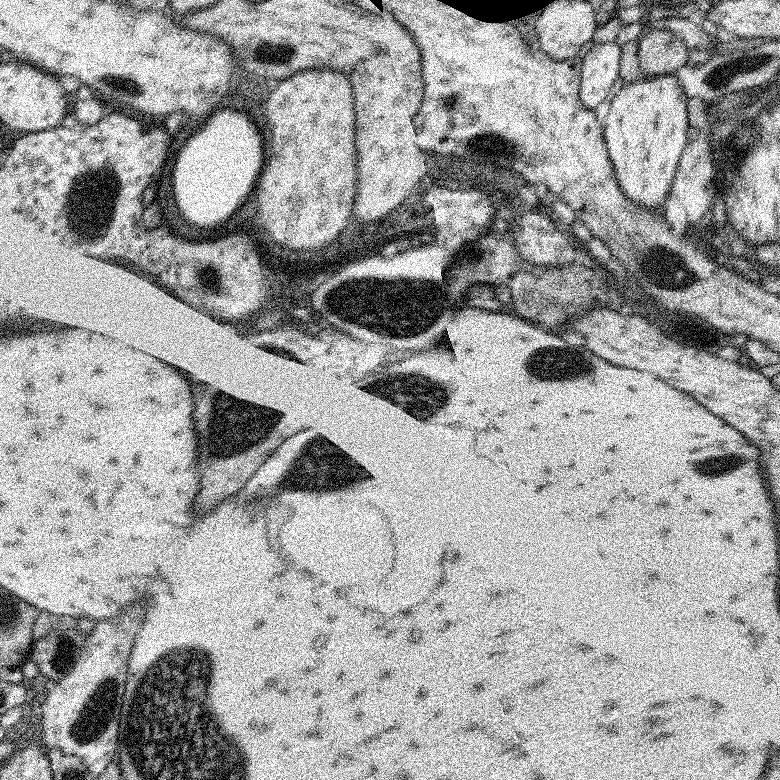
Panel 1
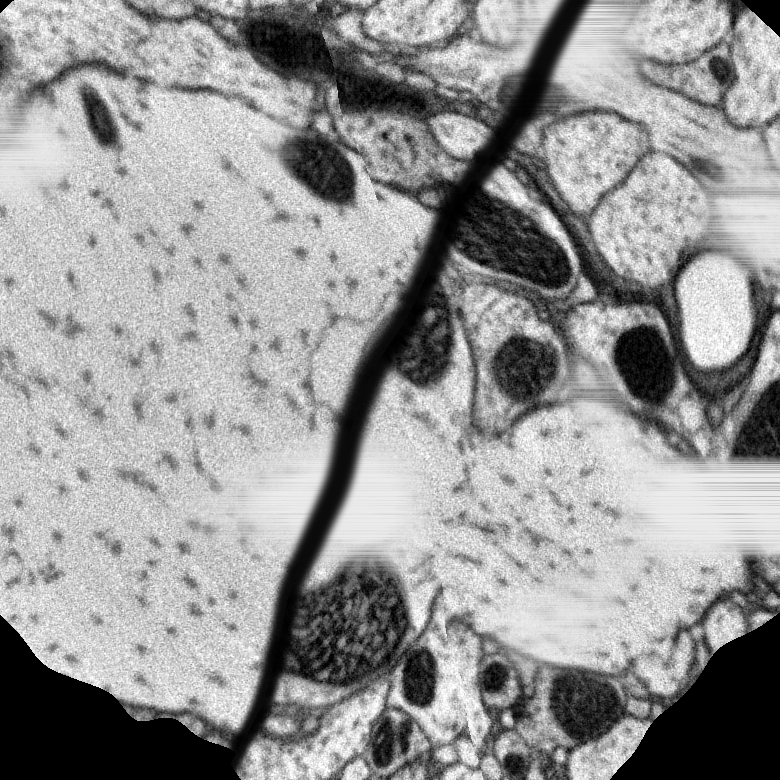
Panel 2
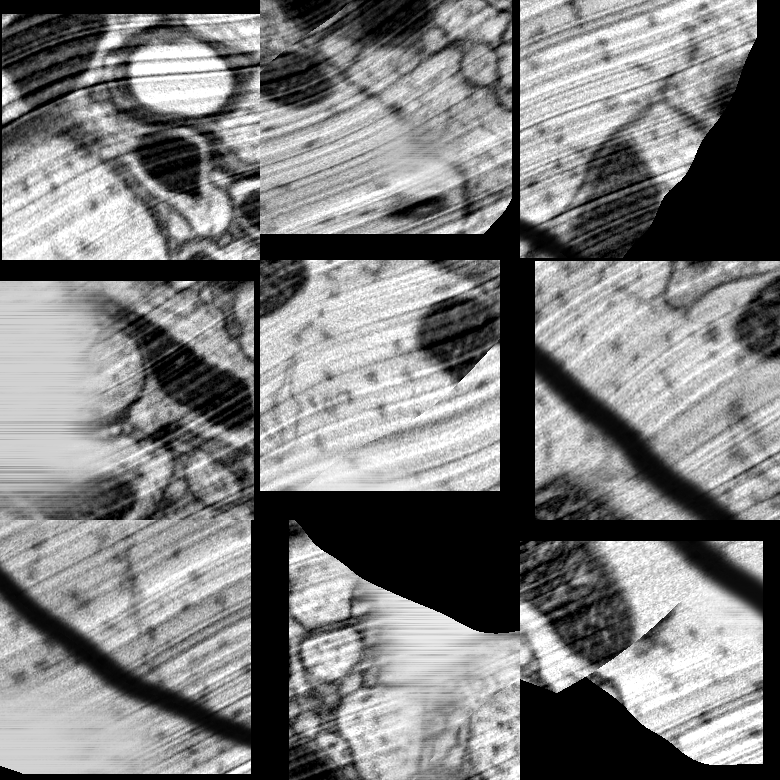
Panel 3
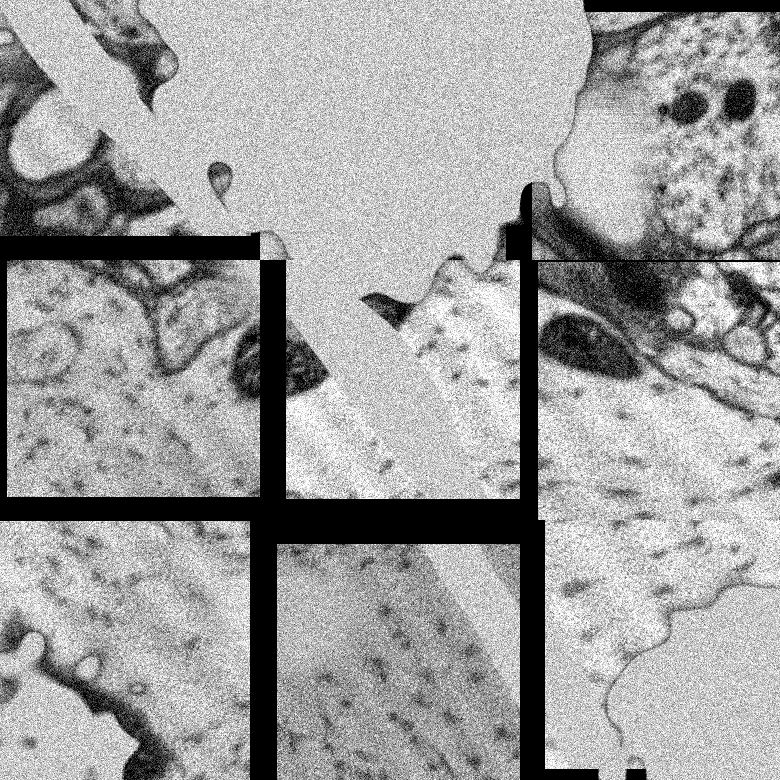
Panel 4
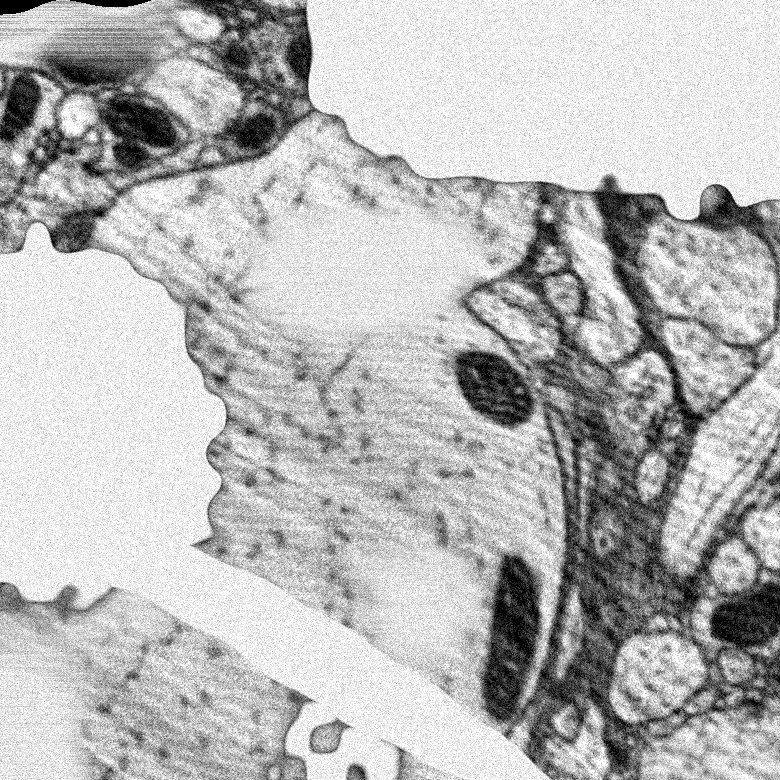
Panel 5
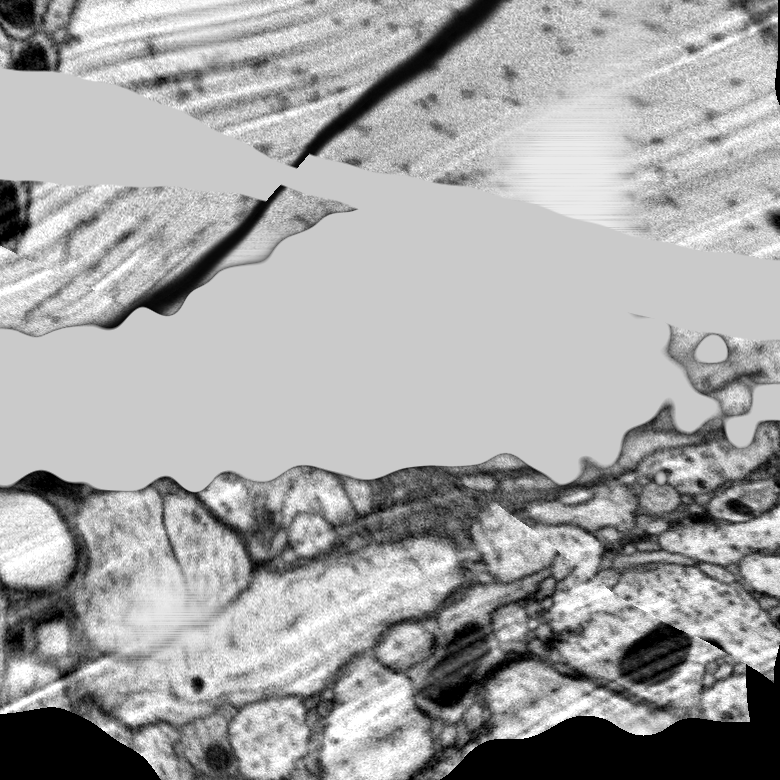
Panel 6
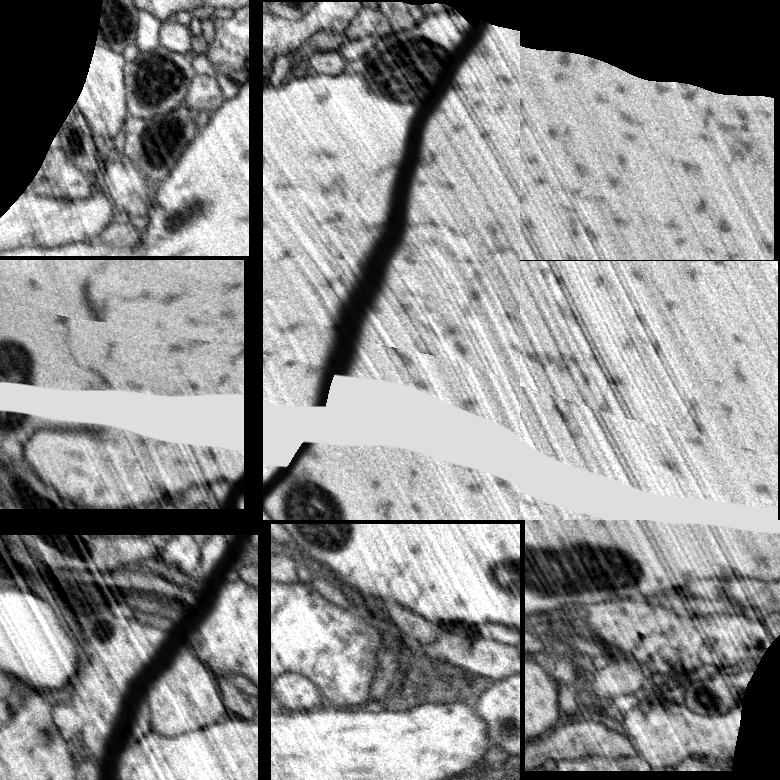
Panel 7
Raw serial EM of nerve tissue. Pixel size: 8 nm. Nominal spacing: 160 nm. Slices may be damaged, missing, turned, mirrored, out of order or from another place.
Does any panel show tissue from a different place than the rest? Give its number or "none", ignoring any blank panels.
none

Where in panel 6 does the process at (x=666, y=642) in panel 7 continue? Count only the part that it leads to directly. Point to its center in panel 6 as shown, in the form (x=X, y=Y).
(x=692, y=471)

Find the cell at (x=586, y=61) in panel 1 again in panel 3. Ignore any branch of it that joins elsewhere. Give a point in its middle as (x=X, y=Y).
(x=334, y=651)

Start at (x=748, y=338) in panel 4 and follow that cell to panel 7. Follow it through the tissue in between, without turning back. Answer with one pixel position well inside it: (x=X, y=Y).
(x=624, y=677)

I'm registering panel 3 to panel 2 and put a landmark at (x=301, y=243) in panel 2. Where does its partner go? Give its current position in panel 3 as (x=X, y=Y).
(x=381, y=403)

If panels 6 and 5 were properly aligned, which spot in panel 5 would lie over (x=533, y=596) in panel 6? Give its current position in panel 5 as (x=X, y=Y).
(x=702, y=691)

